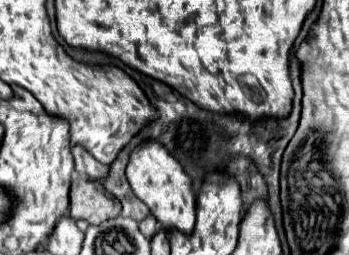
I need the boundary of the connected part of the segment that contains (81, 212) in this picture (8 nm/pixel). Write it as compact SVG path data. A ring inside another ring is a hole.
M75 177L71 185L71 211L73 219L85 219L91 225L99 225L121 213L117 199L113 199L103 187L83 177Z

